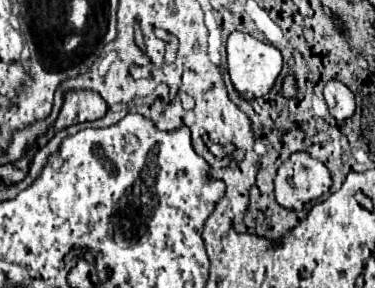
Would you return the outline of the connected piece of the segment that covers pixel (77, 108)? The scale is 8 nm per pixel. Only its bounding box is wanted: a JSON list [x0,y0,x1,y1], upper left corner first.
[52,90,108,132]

